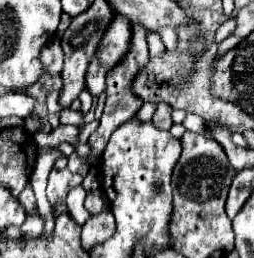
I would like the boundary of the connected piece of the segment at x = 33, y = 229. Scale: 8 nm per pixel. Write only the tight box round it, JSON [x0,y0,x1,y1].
[17,214,43,240]

